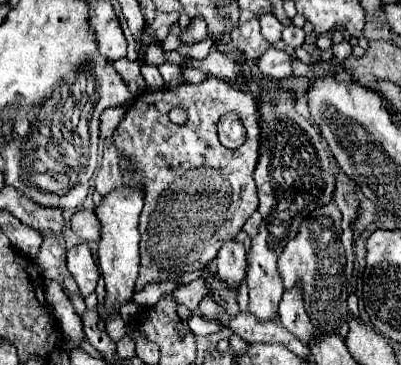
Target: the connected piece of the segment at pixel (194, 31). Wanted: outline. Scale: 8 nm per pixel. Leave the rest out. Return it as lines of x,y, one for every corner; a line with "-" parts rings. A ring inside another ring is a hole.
193,17
189,21
189,25
185,27
185,31
181,33
181,45
185,47
191,47
199,41
205,41
209,37
209,31
207,31
207,23
203,17

